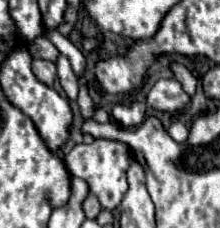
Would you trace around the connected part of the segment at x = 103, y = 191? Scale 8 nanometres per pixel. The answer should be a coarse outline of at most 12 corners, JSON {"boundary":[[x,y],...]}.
{"boundary":[[95,139],[65,155],[73,177],[87,181],[103,209],[127,193],[133,153],[125,143]]}

